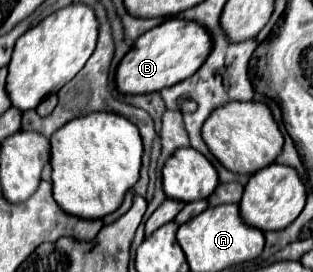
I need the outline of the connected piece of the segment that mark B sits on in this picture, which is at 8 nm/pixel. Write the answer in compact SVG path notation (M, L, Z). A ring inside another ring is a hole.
M170 18L142 34L132 50L124 56L116 72L118 90L124 94L160 92L162 88L190 78L190 74L194 74L194 70L206 62L206 54L210 54L210 34L206 34L206 28L198 26L198 22Z

